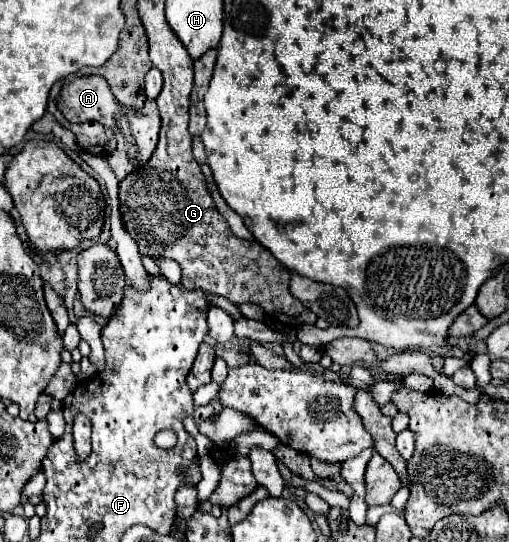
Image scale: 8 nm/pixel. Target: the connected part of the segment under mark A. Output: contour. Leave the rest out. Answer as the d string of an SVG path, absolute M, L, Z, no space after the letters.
M88 75L88 77L74 79L70 85L62 89L58 97L58 109L70 123L82 123L86 119L92 119L114 131L118 147L108 155L108 163L120 181L128 177L130 171L136 171L138 167L148 163L148 159L154 155L158 143L158 131L160 131L160 115L158 115L156 101L148 99L142 109L124 107L116 101L104 77Z

